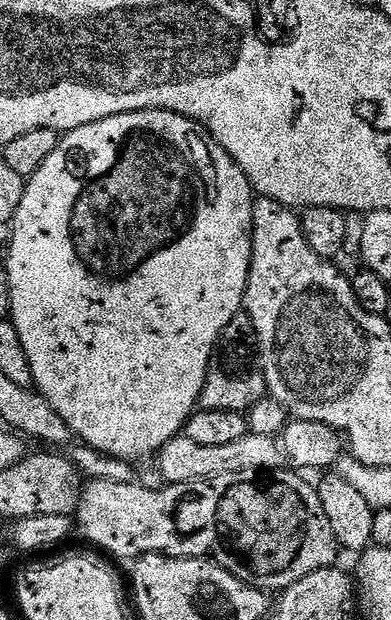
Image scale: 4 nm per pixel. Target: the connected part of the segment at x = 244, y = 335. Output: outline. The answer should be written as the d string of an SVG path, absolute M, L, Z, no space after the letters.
M242 313L225 331L223 342L209 366L200 401L200 406L204 410L245 413L258 401L266 398L269 386L265 380L265 368L258 351L253 324L249 322L248 314Z

